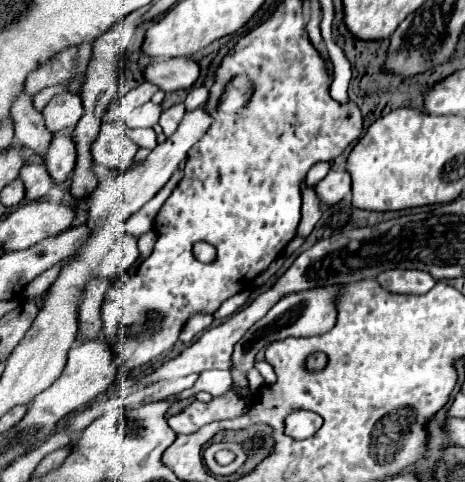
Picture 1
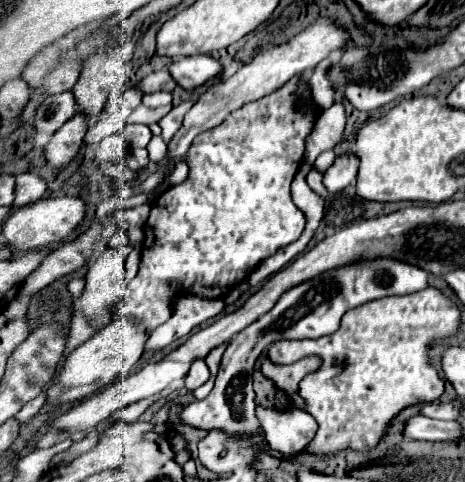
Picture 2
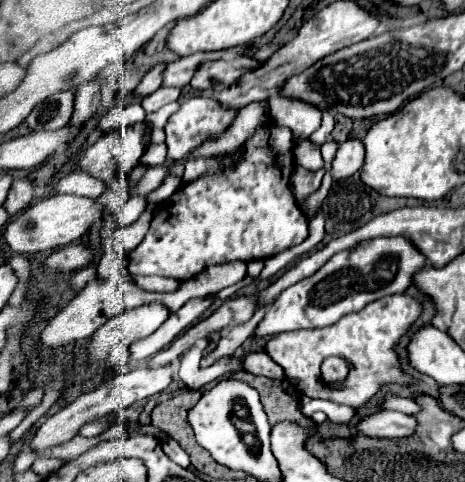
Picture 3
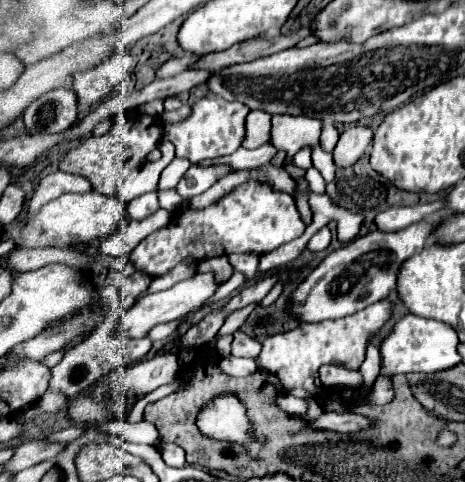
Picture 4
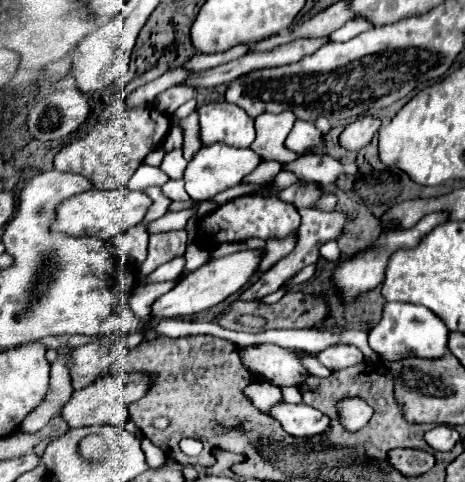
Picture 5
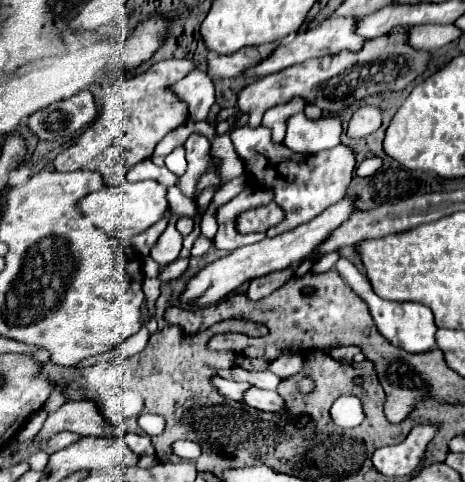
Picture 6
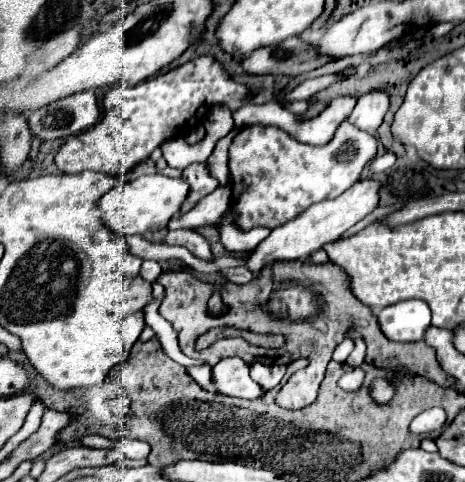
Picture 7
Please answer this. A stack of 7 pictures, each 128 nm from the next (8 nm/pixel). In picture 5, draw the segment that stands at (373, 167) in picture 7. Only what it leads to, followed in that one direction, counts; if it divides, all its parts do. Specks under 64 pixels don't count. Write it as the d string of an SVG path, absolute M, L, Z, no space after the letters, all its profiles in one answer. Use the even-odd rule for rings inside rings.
M312 154L312 156L302 156L290 164L282 166L284 170L292 172L298 176L298 180L304 182L316 182L320 186L328 186L336 182L340 174L358 175L358 165L356 162L350 164L340 164L328 154Z

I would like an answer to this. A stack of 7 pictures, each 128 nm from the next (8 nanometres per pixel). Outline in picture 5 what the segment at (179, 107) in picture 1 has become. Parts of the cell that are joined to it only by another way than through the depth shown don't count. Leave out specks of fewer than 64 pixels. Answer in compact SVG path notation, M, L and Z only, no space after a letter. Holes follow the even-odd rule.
M230 102L204 104L200 106L200 138L222 140L234 148L250 148L256 138L254 120Z

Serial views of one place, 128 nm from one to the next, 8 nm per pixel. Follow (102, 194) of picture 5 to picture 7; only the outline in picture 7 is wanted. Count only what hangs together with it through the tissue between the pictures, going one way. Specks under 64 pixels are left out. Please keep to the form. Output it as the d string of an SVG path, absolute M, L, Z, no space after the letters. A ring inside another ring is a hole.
M150 174L150 176L140 176L132 182L120 182L116 184L110 192L106 192L98 208L102 208L102 218L104 222L120 236L132 236L132 234L146 234L146 232L156 232L162 230L174 214L182 208L186 196L190 192L190 186L184 178L168 178L162 174Z

